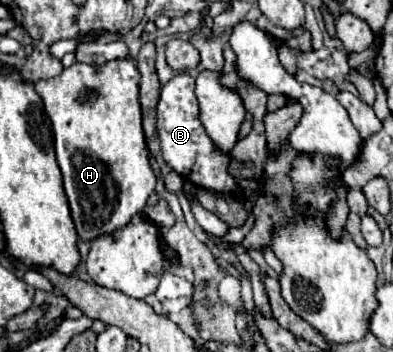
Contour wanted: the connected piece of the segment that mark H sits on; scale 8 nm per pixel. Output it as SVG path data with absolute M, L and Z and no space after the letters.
M110 60L106 64L76 62L70 68L64 68L62 74L34 84L36 92L44 100L46 114L52 120L56 160L64 176L64 190L80 240L92 242L98 236L124 228L134 214L142 212L148 196L154 192L156 176L150 166L142 132L139 82L140 72L132 60Z

